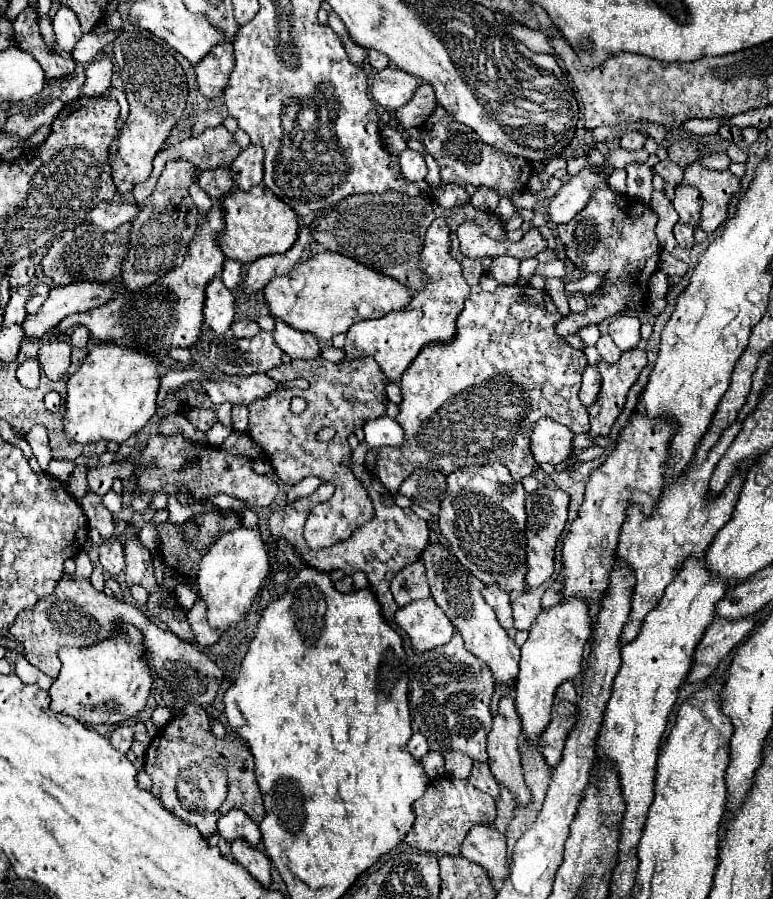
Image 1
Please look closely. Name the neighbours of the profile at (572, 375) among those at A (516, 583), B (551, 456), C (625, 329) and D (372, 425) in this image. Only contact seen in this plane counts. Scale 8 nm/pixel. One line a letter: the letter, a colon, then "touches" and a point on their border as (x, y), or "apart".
A: touches (486, 464)
B: touches (533, 429)
C: apart
D: touches (394, 446)

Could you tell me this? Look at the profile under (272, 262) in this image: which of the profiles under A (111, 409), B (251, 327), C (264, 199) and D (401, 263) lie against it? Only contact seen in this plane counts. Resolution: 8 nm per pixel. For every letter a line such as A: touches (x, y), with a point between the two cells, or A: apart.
A: apart
B: apart
C: touches (276, 253)
D: touches (312, 232)

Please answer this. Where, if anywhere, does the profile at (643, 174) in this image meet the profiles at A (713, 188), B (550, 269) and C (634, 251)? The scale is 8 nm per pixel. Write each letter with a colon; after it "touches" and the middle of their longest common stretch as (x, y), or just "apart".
A: apart
B: apart
C: touches (636, 200)

